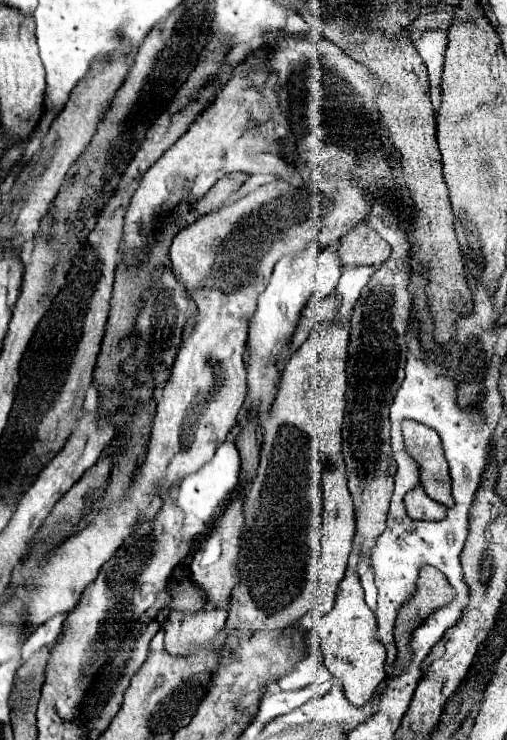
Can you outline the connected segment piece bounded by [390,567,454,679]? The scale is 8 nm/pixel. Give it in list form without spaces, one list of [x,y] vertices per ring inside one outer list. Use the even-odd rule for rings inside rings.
[[[422,567],[416,593],[398,611],[396,629],[394,629],[398,659],[394,663],[394,671],[392,671],[390,679],[396,679],[406,669],[406,663],[410,661],[410,645],[408,643],[410,643],[412,631],[418,625],[422,625],[422,621],[430,613],[442,609],[442,605],[450,605],[452,599],[454,599],[454,587],[446,581],[446,577],[434,567]]]

